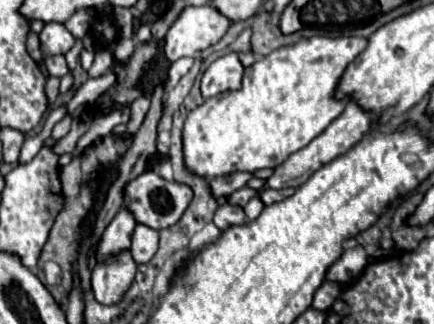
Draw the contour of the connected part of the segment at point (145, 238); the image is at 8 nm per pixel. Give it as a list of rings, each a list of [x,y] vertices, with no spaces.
[[[138,224],[132,236],[132,246],[130,246],[130,254],[134,262],[136,264],[150,262],[156,250],[158,250],[158,232],[144,224]]]

